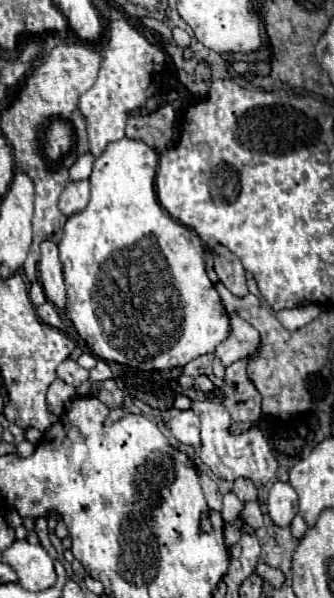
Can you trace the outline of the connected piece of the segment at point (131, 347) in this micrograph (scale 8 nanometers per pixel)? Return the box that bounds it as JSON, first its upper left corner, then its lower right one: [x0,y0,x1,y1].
[58,140,228,370]

